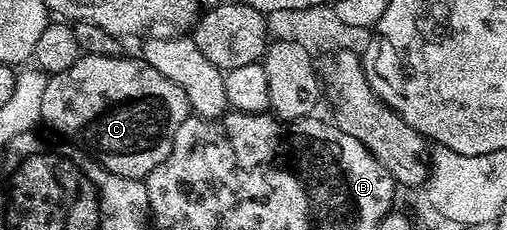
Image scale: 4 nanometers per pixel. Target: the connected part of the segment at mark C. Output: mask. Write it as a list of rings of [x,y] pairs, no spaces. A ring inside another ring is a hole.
[[[82,54],[75,64],[71,64],[71,68],[67,68],[67,72],[52,75],[43,92],[41,122],[49,125],[55,133],[62,134],[69,141],[66,143],[96,158],[101,169],[115,172],[115,176],[144,180],[150,172],[159,168],[159,164],[163,164],[163,160],[167,160],[167,156],[171,156],[175,132],[179,132],[179,124],[183,124],[183,120],[191,117],[191,111],[187,96],[179,84],[171,84],[163,72],[151,68],[144,58],[125,57]]]

